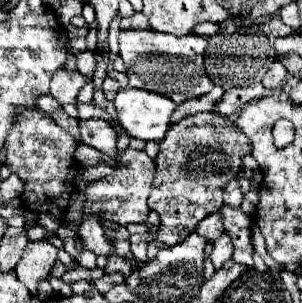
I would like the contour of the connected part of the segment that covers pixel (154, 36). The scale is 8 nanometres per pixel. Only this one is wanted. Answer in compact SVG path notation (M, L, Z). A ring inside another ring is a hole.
M124 30L120 34L120 56L126 64L126 74L130 78L132 88L146 88L152 92L166 94L172 102L182 104L190 98L198 98L202 94L208 94L212 90L212 80L206 74L204 68L204 50L206 50L206 38L202 38L202 44L188 44L190 36L174 36L164 32L148 32L146 38L150 44L144 44L142 36L144 30Z

